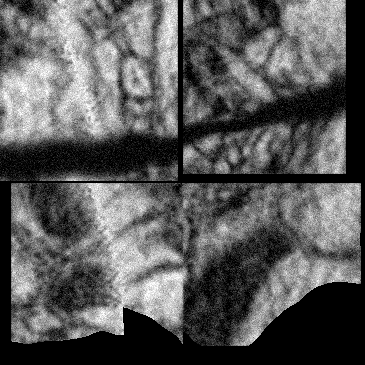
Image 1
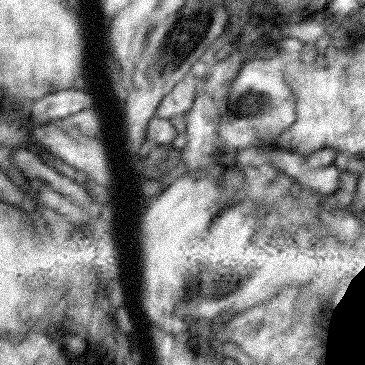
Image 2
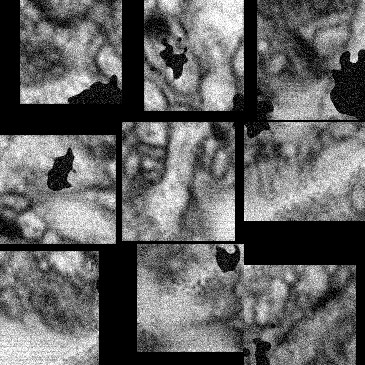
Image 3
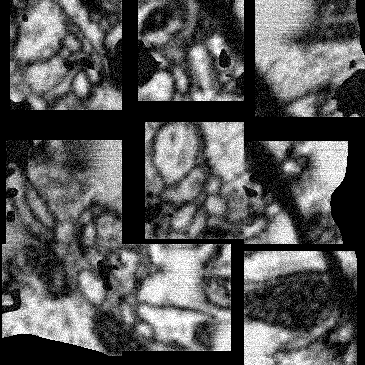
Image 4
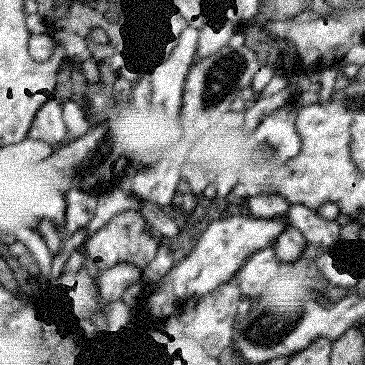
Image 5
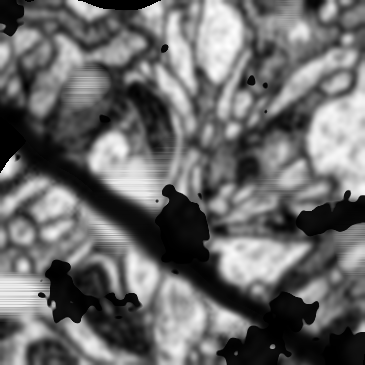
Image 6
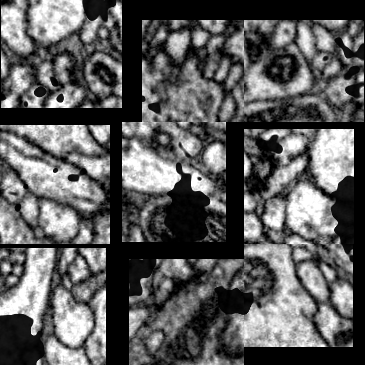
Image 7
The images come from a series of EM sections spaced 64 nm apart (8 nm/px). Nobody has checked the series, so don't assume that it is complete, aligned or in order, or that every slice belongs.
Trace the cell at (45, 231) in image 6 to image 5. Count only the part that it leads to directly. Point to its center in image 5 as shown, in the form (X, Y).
(349, 234)

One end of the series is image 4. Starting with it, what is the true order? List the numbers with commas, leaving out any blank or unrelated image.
4, 7, 3, 1, 5, 2, 6

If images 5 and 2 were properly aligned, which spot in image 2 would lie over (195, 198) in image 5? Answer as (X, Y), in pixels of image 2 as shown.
(164, 151)

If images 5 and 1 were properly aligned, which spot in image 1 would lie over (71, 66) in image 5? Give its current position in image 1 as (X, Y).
(260, 3)

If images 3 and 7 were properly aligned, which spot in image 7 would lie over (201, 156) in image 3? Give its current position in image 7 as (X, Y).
(59, 261)

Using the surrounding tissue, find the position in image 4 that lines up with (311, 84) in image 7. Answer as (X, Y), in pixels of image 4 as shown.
(155, 256)

